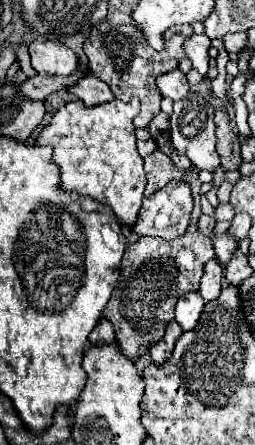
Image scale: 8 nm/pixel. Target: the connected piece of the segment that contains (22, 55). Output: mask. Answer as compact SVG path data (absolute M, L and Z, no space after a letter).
M22 43L19 45L16 55L17 60L20 63L21 70L24 72L27 78L31 78L38 74L31 66L30 55L28 53L28 48L25 46L25 44Z

